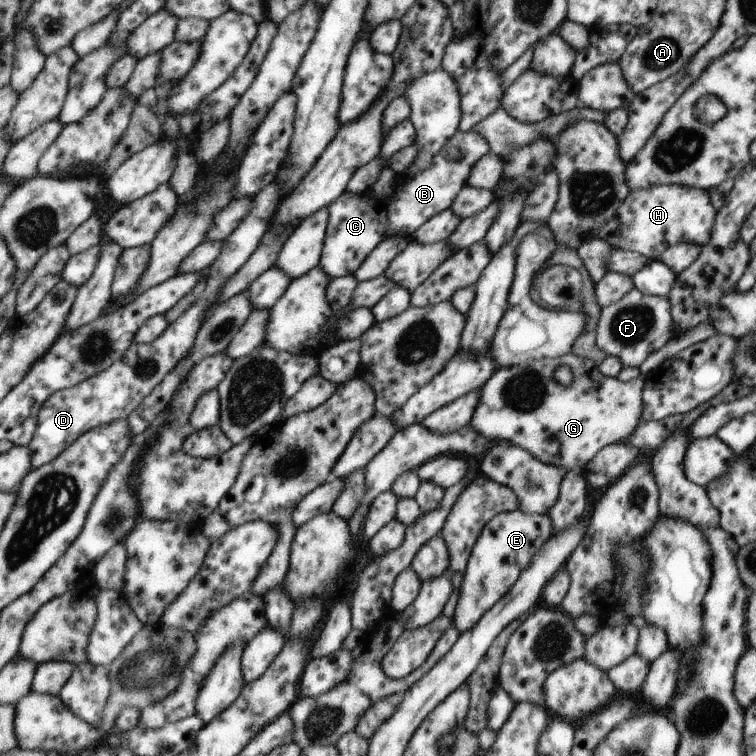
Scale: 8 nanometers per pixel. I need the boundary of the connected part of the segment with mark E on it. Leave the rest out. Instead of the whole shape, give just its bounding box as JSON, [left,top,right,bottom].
[453,509,552,634]

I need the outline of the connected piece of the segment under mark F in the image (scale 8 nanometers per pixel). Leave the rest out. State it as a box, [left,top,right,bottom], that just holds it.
[595,288,675,367]

